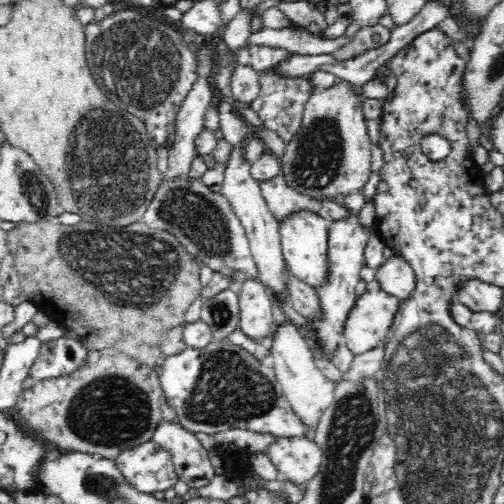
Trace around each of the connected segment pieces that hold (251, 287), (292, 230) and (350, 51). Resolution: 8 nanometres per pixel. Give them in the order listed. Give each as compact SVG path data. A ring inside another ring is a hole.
M254 278L239 288L240 331L252 340L263 340L274 330L275 311L270 295Z
M302 211L281 224L282 248L290 274L308 287L320 288L329 283L329 221Z
M383 25L366 27L356 34L356 36L352 37L350 42L347 42L347 44L336 52L333 52L330 56L336 61L348 61L369 50L386 46L390 42L390 38L392 38L392 34L388 27L384 27Z

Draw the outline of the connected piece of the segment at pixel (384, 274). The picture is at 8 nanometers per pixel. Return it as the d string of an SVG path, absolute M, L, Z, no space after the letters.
M396 255L375 270L375 278L386 292L402 301L409 299L416 288L416 273L412 265Z

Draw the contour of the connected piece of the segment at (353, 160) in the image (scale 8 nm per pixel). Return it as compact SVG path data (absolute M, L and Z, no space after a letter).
M347 82L336 84L324 91L317 90L310 96L306 104L301 130L294 140L286 143L280 156L281 175L285 184L296 194L308 196L312 200L336 200L338 196L357 193L369 181L372 172L372 157L367 126L362 112L364 97L355 94L351 84Z

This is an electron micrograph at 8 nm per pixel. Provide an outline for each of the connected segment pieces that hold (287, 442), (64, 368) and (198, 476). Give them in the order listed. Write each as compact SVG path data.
M274 436L262 451L279 478L296 485L307 484L318 474L321 465L320 447L306 436Z
M56 336L53 340L44 341L38 358L30 366L29 376L40 381L70 374L74 368L78 368L78 365L82 364L84 358L86 358L87 350L88 347L85 347L80 340L77 341L66 337Z
M161 422L153 441L168 451L177 478L192 488L206 486L216 475L208 451L184 427Z

